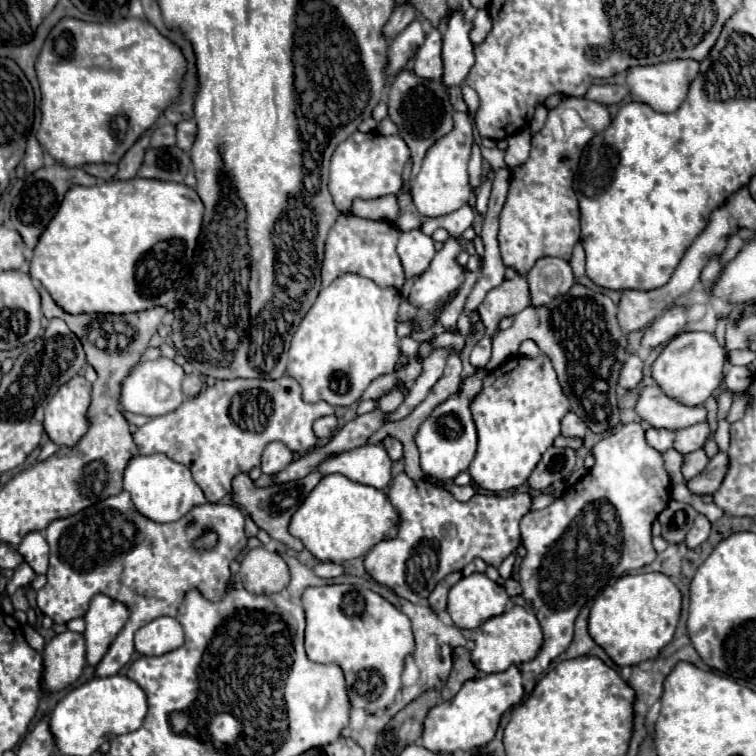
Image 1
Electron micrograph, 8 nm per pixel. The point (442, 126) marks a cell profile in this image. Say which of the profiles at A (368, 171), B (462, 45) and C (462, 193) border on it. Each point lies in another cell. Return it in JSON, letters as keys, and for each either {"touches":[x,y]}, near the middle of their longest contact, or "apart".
{"A":{"touches":[406,143]},"B":{"touches":[444,85]},"C":{"touches":[428,150]}}

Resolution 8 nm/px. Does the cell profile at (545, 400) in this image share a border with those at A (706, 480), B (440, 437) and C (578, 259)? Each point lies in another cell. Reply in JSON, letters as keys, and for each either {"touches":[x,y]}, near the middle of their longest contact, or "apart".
{"A":"apart","B":{"touches":[474,422]},"C":"apart"}

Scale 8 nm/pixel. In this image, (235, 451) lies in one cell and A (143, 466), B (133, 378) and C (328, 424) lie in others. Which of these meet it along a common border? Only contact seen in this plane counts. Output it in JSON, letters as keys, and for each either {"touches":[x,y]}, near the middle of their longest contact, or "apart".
{"A":{"touches":[182,465]},"B":{"touches":[169,411]},"C":{"touches":[314,422]}}

